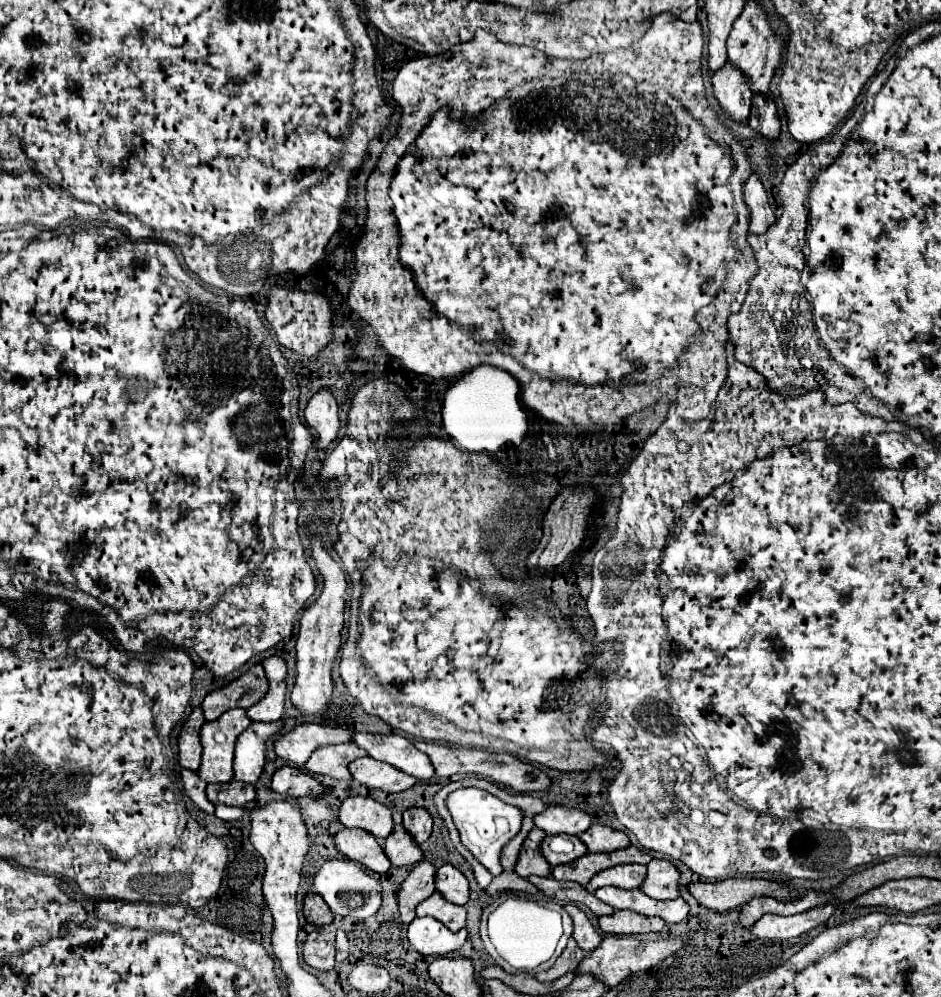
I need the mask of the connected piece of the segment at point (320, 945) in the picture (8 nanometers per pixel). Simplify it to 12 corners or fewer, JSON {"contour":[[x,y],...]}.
{"contour":[[316,929],[304,941],[304,961],[328,971],[334,967],[336,935]]}

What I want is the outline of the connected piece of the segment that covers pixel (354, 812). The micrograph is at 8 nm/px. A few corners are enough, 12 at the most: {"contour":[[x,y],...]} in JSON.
{"contour":[[350,797],[338,819],[378,841],[392,831],[392,813],[370,797]]}

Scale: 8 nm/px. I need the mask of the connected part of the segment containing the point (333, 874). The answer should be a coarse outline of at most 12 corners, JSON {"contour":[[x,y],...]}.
{"contour":[[348,859],[326,861],[314,891],[340,917],[372,917],[380,881]]}

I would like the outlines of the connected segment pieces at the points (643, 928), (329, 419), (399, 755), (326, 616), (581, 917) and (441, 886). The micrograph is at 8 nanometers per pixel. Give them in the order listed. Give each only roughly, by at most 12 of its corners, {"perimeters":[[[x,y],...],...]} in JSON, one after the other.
{"perimeters":[[[614,911],[598,917],[606,935],[660,931],[660,917],[634,911]],[[328,389],[314,393],[304,417],[326,449],[340,427],[338,405]],[[354,733],[376,761],[420,781],[434,777],[428,755],[406,737]],[[310,535],[324,591],[300,619],[290,701],[304,717],[332,695],[346,577]],[[566,905],[572,917],[578,947],[590,953],[602,941],[586,913],[576,905]],[[452,865],[438,867],[436,891],[466,905],[468,881]]]}

